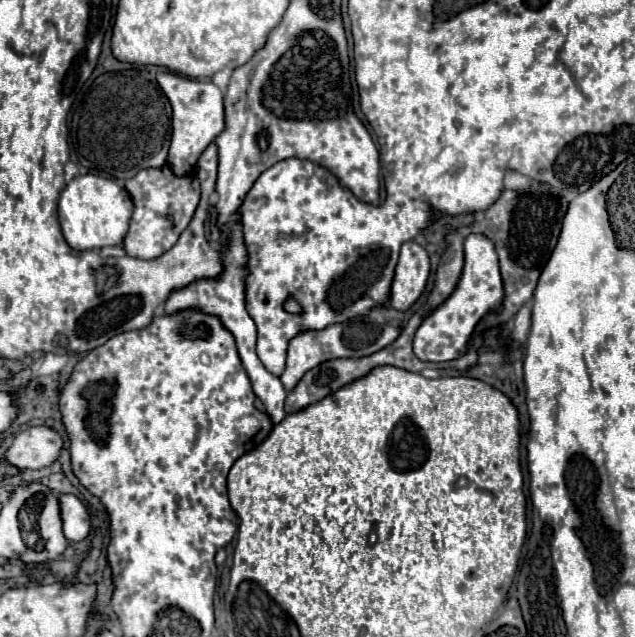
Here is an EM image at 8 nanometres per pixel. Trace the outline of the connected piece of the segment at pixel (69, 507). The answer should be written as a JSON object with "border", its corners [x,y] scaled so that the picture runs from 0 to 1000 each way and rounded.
{"border":[[[96,774],[93,796],[96,796],[99,837],[106,849],[131,849],[143,830],[143,815],[140,815],[134,793],[118,777]]]}

